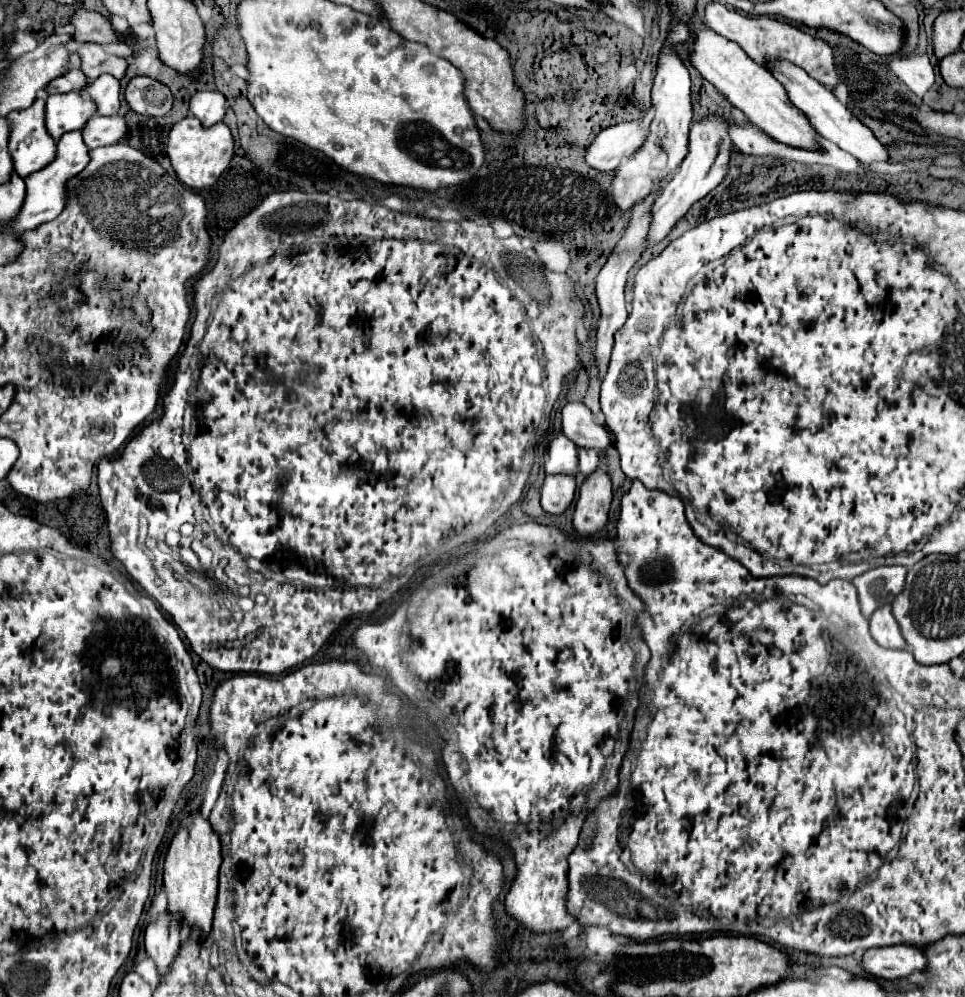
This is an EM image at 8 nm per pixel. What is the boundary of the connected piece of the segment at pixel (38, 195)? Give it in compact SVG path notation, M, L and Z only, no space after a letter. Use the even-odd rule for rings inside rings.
M81 132L63 134L63 138L57 142L55 162L51 162L49 166L45 166L43 170L39 170L35 174L31 174L31 178L25 178L27 198L23 202L23 210L19 212L19 218L15 218L15 222L13 222L13 230L17 230L17 232L33 230L33 228L57 218L67 204L67 182L75 174L79 174L79 170L85 170L89 162L91 162L89 148L85 146Z

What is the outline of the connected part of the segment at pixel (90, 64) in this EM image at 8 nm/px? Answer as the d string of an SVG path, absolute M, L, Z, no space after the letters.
M85 44L77 50L77 54L81 56L81 70L87 74L89 80L99 78L99 74L111 74L121 80L129 66L125 58L105 52L105 48L99 44Z

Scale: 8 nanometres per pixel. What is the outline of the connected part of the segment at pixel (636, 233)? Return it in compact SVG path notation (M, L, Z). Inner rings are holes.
M663 186L657 192L651 192L651 196L647 196L645 200L641 200L629 218L629 228L625 232L625 236L619 240L619 244L615 246L613 254L609 256L607 264L601 268L599 276L597 276L597 298L599 298L599 306L601 306L601 322L597 328L597 346L595 346L595 358L597 358L597 366L599 366L599 374L603 376L607 364L609 364L609 356L611 356L611 348L613 348L613 334L625 324L627 320L627 308L625 308L625 298L623 298L623 288L625 288L625 280L629 270L633 268L633 264L639 260L639 256L643 254L643 250L647 248L647 238L649 238L649 226L651 226L651 206L657 198L657 194L663 190Z

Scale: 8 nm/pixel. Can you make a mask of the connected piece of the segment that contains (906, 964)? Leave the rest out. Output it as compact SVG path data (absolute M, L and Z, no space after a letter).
M915 944L871 948L863 954L861 964L875 978L899 980L909 976L913 970L923 970L927 966L927 954L923 950L925 946L915 946Z

